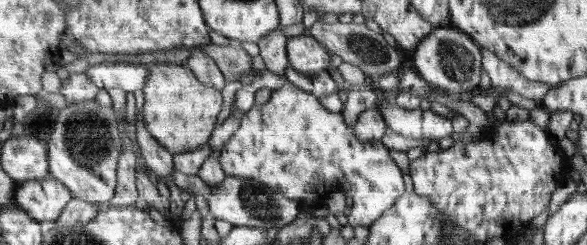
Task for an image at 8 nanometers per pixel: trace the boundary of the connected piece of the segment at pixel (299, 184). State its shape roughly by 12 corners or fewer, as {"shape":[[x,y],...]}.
{"shape":[[293,84],[240,116],[218,160],[374,224],[406,192],[382,140]]}

